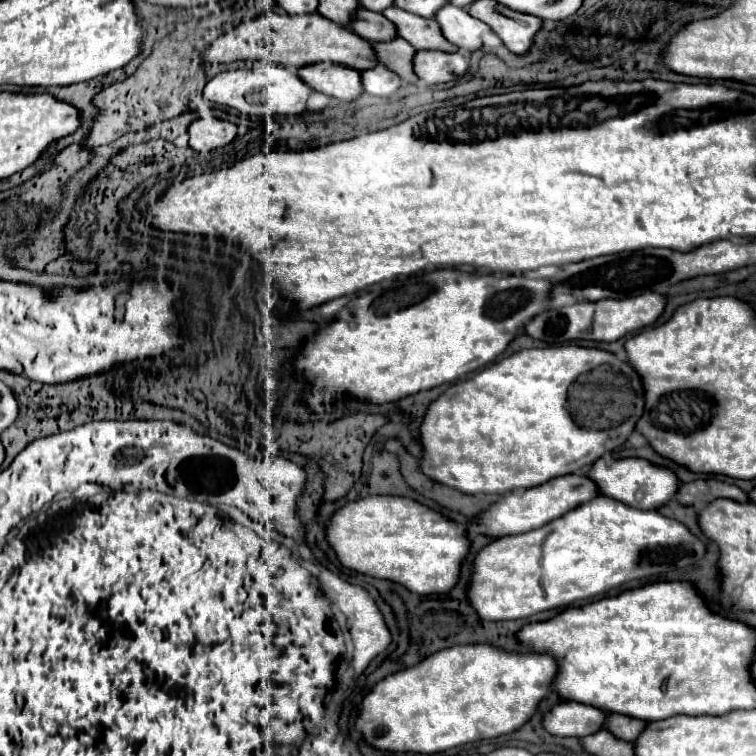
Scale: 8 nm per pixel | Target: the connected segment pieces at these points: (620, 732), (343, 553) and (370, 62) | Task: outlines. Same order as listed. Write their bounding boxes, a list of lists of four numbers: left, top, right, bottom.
[[603,713,645,741],[325,495,471,595],[199,13,377,71]]

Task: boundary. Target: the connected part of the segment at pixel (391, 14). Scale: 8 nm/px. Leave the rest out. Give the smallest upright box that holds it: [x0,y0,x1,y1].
[381,5,457,51]

